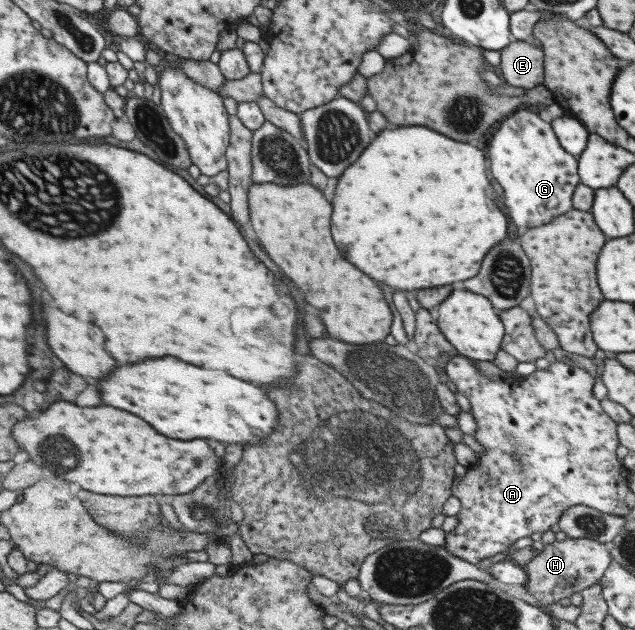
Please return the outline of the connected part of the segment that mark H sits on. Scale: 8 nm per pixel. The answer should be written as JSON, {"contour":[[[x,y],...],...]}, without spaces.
{"contour":[[[568,537],[562,541],[554,540],[552,544],[539,546],[535,549],[534,557],[523,566],[527,582],[522,587],[541,605],[554,603],[572,593],[578,593],[584,588],[599,583],[612,560],[607,548],[607,545],[593,539]]]}

